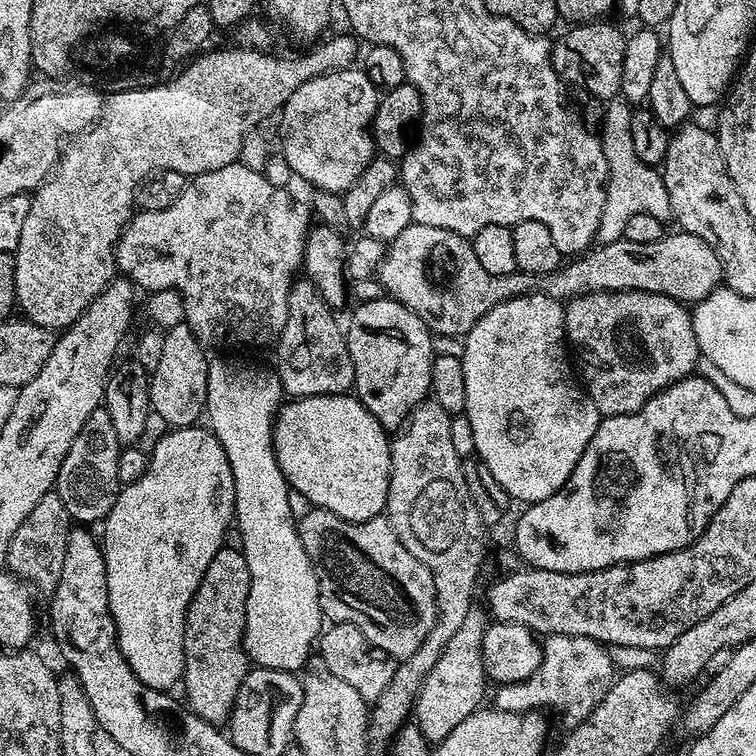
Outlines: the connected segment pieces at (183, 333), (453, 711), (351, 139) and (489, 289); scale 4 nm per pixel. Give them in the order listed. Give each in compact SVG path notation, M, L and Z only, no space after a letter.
M183 323L164 332L162 358L158 358L158 370L150 374L148 393L152 411L162 414L169 429L191 428L196 420L205 415L208 402L208 366L209 357L204 357L205 345Z
M474 606L470 614L466 614L466 619L455 632L454 638L446 642L438 662L434 662L434 667L426 674L414 705L414 723L420 727L429 742L444 740L446 734L454 730L454 726L459 726L466 718L470 718L470 714L474 714L485 703L482 638L489 623L489 613L483 607Z
M353 66L342 70L341 72L328 72L324 76L318 78L310 78L310 82L306 82L303 86L298 86L298 90L294 90L294 94L290 94L290 98L285 102L282 109L282 117L284 116L284 147L282 147L283 156L286 162L290 164L290 170L293 177L305 180L308 184L313 184L313 189L321 192L339 192L343 194L347 188L352 185L362 174L362 170L366 170L366 166L374 159L376 152L376 144L372 141L372 119L376 113L376 104L380 100L381 93L374 86L374 82L370 82L370 78L359 67Z
M414 222L406 226L406 230L402 230L402 234L398 234L398 238L394 238L387 245L384 260L378 269L378 279L391 299L397 300L399 304L404 304L414 314L418 314L418 318L422 318L422 322L428 325L437 337L463 338L475 326L478 318L494 310L494 306L515 296L525 296L526 293L535 292L537 289L561 302L567 302L574 296L585 296L588 292L638 290L669 296L685 306L695 306L701 300L713 295L719 289L716 287L721 287L724 268L720 264L718 254L714 254L711 246L702 242L702 238L683 230L675 231L669 231L662 238L658 238L658 242L630 242L621 238L609 244L596 244L587 252L561 263L560 267L545 276L532 276L519 270L503 276L489 274L478 263L478 257L465 237L450 230L442 230L438 226L422 226Z

